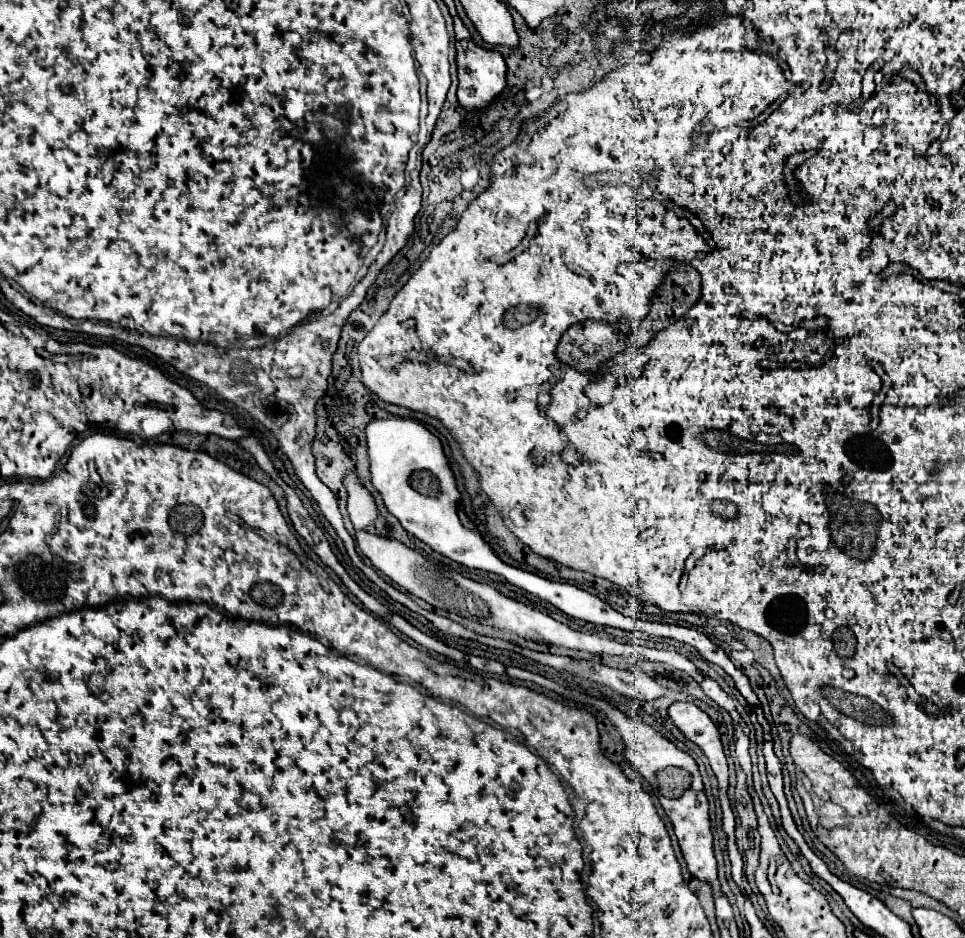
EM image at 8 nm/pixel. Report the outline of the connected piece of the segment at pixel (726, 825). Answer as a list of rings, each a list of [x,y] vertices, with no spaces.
[[[674,703],[668,713],[670,713],[670,719],[674,721],[674,725],[676,725],[692,743],[696,743],[696,745],[704,751],[704,755],[708,757],[708,761],[710,761],[710,765],[712,765],[712,771],[716,773],[718,785],[720,785],[720,801],[722,801],[722,811],[724,811],[722,829],[728,833],[728,849],[738,849],[738,847],[736,847],[736,835],[734,835],[736,817],[734,817],[734,813],[732,813],[732,809],[730,809],[730,801],[728,801],[728,795],[726,795],[726,791],[728,791],[728,777],[730,777],[730,775],[728,775],[728,763],[726,763],[726,755],[724,755],[724,749],[722,749],[722,741],[720,741],[720,733],[718,733],[716,723],[714,723],[700,707],[696,707],[694,703]]]

